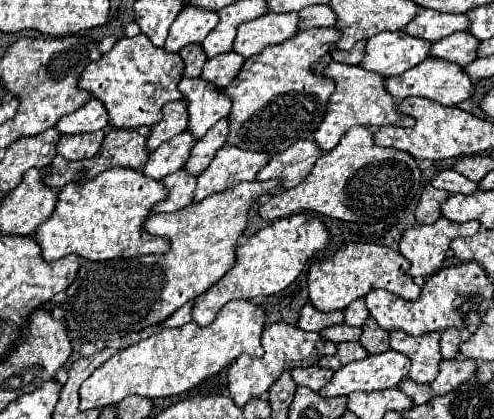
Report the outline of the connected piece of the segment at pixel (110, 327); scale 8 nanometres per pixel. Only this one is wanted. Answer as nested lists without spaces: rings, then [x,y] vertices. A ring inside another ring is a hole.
[[[281,180],[243,182],[201,202],[193,202],[179,212],[151,214],[145,222],[145,230],[169,238],[171,250],[167,254],[111,260],[107,264],[83,260],[73,284],[49,302],[53,318],[65,318],[71,334],[87,342],[123,338],[163,322],[187,300],[219,282],[219,278],[237,264],[237,240],[247,228],[249,210],[261,194],[279,186]],[[129,284],[133,284],[133,288],[123,290],[123,286]]]

